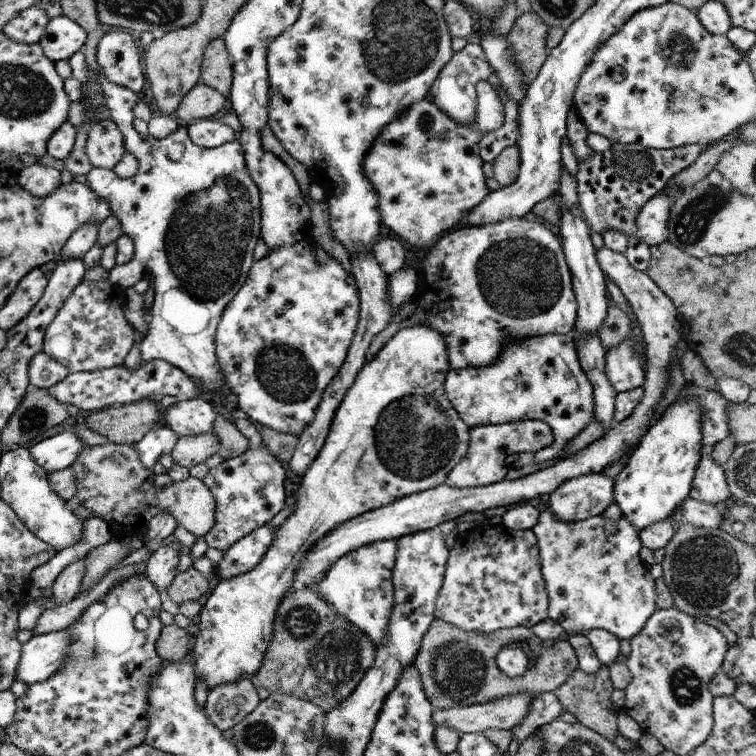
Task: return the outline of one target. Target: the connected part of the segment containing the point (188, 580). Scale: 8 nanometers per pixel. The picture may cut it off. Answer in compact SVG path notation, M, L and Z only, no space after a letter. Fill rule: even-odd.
M192 566L184 572L177 573L164 597L170 598L172 602L179 605L188 601L196 601L208 592L208 581Z

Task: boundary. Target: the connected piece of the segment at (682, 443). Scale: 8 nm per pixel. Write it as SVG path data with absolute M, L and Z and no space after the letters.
M696 400L675 401L668 406L662 416L655 421L646 432L638 448L629 456L628 463L614 478L613 502L620 507L621 514L626 516L630 524L636 524L636 530L644 530L644 526L650 526L654 522L670 519L672 512L689 497L692 481L696 474L696 468L700 464L700 448L702 448L702 427L704 416L702 408Z

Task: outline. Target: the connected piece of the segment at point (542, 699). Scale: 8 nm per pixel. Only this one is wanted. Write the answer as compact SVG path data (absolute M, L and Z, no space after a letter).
M554 691L536 695L530 702L526 718L522 718L522 724L510 730L512 738L522 744L530 734L538 731L540 726L550 724L550 722L556 720L562 713L562 710L562 703L558 700Z

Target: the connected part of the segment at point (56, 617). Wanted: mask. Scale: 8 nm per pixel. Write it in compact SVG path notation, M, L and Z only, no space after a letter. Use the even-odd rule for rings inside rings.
M132 564L122 566L122 568L117 570L109 570L96 586L89 588L81 594L79 593L78 597L68 602L66 606L56 607L54 610L44 610L40 614L34 630L32 630L33 634L43 635L68 628L93 602L102 600L116 584L122 584L124 580L130 580L132 576L145 574L145 566L146 564Z

